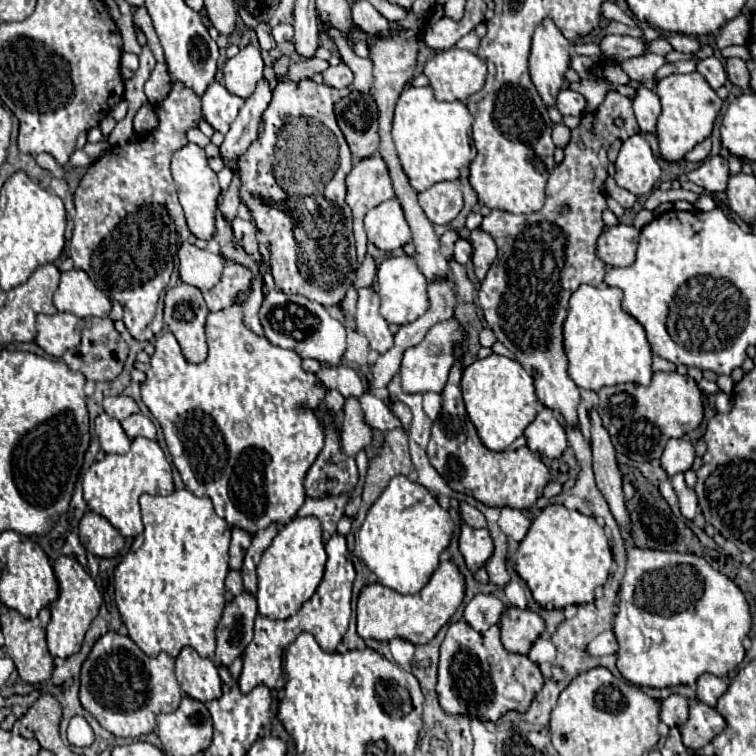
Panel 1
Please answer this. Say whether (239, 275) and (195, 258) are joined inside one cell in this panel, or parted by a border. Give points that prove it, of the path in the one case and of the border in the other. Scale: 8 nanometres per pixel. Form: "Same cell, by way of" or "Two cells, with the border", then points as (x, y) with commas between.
Two cells, with the border (203, 293), (206, 293), (208, 290), (210, 290), (210, 288), (216, 286), (216, 284), (218, 284), (218, 282), (220, 281), (223, 272), (223, 259)

